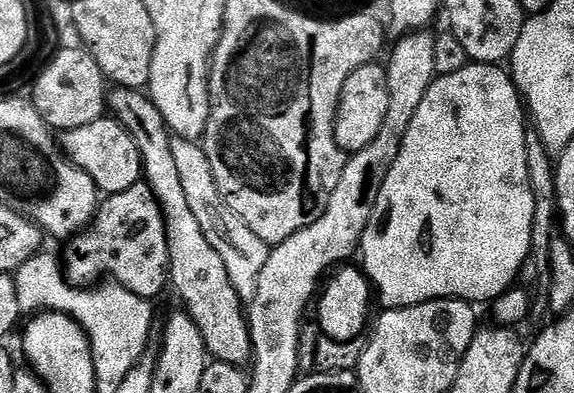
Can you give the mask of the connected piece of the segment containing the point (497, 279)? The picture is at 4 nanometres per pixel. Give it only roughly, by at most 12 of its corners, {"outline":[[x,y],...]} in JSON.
{"outline":[[512,76],[437,77],[361,236],[386,306],[491,303],[532,247]]}

